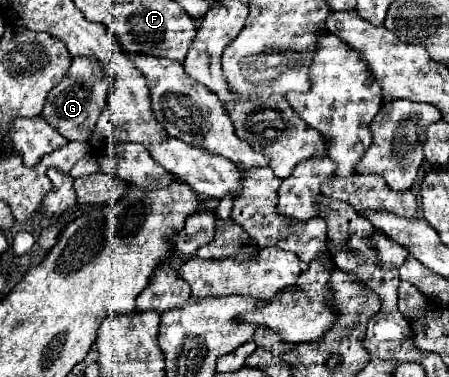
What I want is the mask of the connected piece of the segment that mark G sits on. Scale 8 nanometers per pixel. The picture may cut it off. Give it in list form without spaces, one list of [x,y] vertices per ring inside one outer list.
[[[76,56],[72,60],[72,66],[66,72],[64,80],[60,84],[56,84],[56,88],[52,88],[52,92],[48,94],[48,100],[46,100],[44,110],[42,110],[40,116],[50,126],[60,130],[60,134],[66,136],[68,140],[86,142],[92,134],[92,128],[94,128],[96,120],[100,118],[102,110],[108,104],[110,88],[112,88],[112,78],[108,78],[108,72],[104,72],[104,68],[98,60]]]

